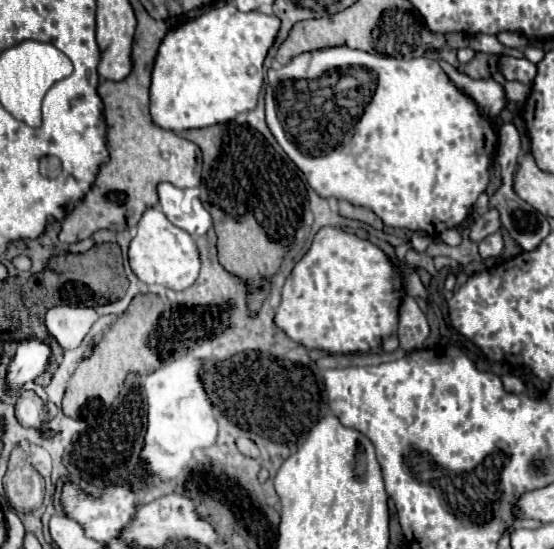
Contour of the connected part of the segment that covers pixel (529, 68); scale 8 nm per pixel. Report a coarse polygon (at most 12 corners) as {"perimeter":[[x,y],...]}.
{"perimeter":[[499,56],[505,80],[531,86],[537,66],[527,58]]}

